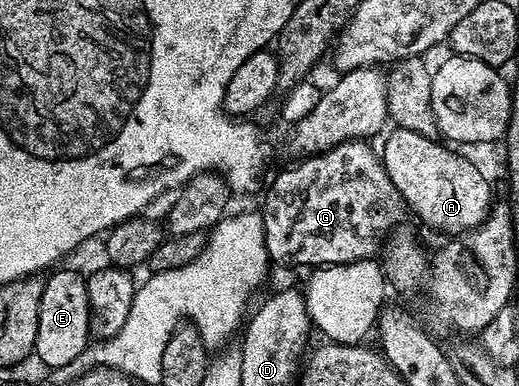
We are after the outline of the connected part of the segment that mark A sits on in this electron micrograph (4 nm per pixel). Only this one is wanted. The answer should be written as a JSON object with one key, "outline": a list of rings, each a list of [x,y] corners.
{"outline":[[[394,127],[392,131],[385,145],[379,148],[379,155],[395,190],[399,190],[412,215],[414,212],[437,232],[469,234],[480,229],[491,207],[489,184],[484,174],[467,157],[452,152],[457,150],[444,143],[423,138],[423,134],[415,134],[415,130]]]}

